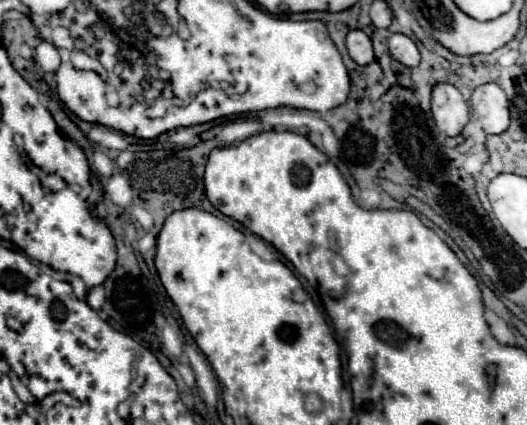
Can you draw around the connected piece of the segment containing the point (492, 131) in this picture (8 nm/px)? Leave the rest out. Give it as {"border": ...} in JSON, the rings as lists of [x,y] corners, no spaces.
{"border":[[[497,83],[481,85],[471,97],[473,115],[487,135],[499,135],[509,127],[509,101]]]}

